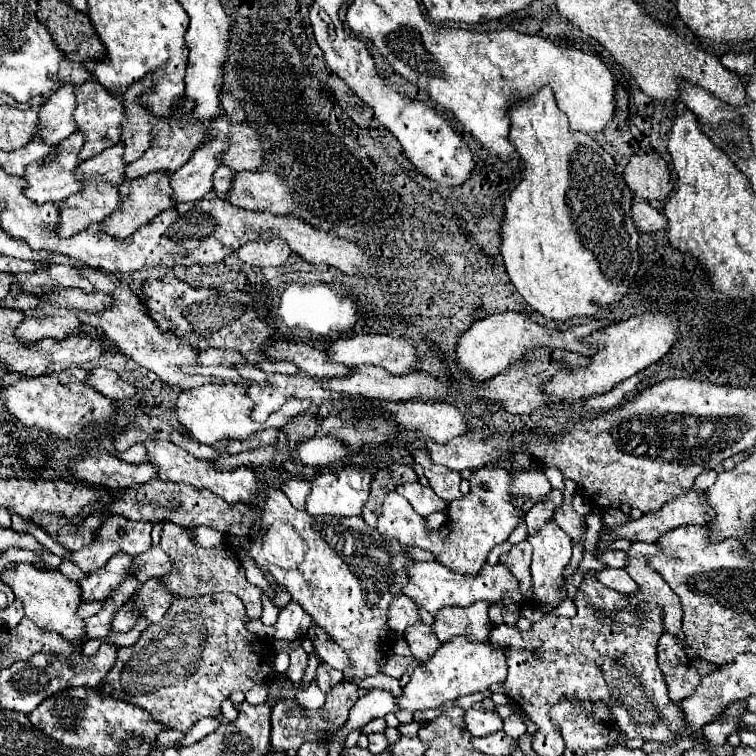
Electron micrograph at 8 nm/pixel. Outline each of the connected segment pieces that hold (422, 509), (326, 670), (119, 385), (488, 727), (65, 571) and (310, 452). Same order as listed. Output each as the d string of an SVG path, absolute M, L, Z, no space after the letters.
M407 482L407 484L401 484L395 488L403 498L409 500L409 504L417 510L417 514L421 516L429 516L437 510L443 508L443 500L429 488L429 486L423 486L419 482Z
M321 662L321 664L317 666L317 678L315 678L315 680L317 680L319 688L327 694L333 684L337 684L337 682L343 680L343 674L339 674L337 670L333 670L331 666L327 666L325 662Z
M95 368L89 376L89 384L111 400L129 400L137 394L137 388L133 384L121 380L113 370L107 368Z
M469 708L469 710L465 710L463 720L465 720L465 728L471 732L471 736L489 736L503 728L503 720L499 718L499 714L493 714L487 710L479 712L475 708Z
M65 560L61 566L59 566L59 570L61 570L61 574L65 576L65 578L69 578L69 580L75 580L75 582L81 582L83 578L87 578L87 572L83 572L77 564L73 564L71 560Z
M315 436L297 448L293 452L293 458L301 460L303 464L309 464L309 466L327 466L331 462L345 458L347 454L351 454L351 452L335 438Z

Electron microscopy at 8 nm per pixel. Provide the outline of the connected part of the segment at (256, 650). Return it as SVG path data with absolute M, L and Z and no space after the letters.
M221 592L205 594L199 598L175 596L159 624L147 626L133 646L121 648L117 652L117 662L99 684L99 690L103 694L111 694L119 700L127 700L135 706L145 708L157 722L167 724L169 728L175 728L179 732L187 732L197 720L205 716L221 720L221 702L227 700L231 692L249 692L253 686L279 684L279 672L273 666L277 654L275 648L271 644L265 644L265 640L257 634L249 632L247 622L249 618L245 614L245 606L235 594Z

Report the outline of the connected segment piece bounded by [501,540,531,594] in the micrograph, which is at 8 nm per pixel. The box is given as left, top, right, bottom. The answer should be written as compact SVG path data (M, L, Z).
M527 540L513 544L513 548L501 556L501 562L507 564L511 568L511 572L521 580L523 594L529 594L531 592L531 572L529 572L531 544Z

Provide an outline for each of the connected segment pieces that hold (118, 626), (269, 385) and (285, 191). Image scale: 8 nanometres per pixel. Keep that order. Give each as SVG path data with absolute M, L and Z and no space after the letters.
M129 604L121 606L121 610L115 614L113 618L113 630L129 630L133 624L137 622L137 618L133 616L133 608Z
M231 364L231 366L235 366L235 370L239 370L239 376L247 380L245 384L247 396L253 400L253 406L255 406L255 410L251 410L251 416L257 422L267 420L275 410L279 410L279 406L283 406L283 402L287 402L287 398L309 400L311 406L315 406L315 402L335 402L335 398L347 398L347 394L331 394L331 390L323 390L323 386L319 386L319 380L303 372L295 376L283 376L283 374L267 374L251 364Z
M237 172L227 198L233 206L271 214L293 214L291 188L275 172Z

